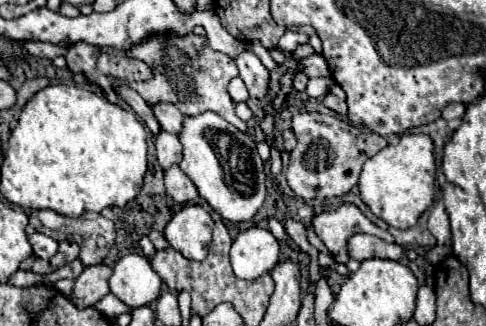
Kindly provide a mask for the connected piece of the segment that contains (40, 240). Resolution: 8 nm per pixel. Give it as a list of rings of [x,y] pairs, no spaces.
[[[34,233],[30,237],[30,245],[34,249],[34,255],[40,257],[40,259],[50,259],[58,251],[58,241],[48,237],[48,235],[44,235],[44,233]]]

